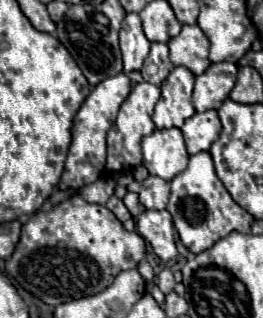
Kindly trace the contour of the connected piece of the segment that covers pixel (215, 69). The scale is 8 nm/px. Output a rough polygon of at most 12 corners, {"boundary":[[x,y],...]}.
{"boundary":[[232,62],[210,64],[196,76],[196,112],[218,110],[238,76]]}

